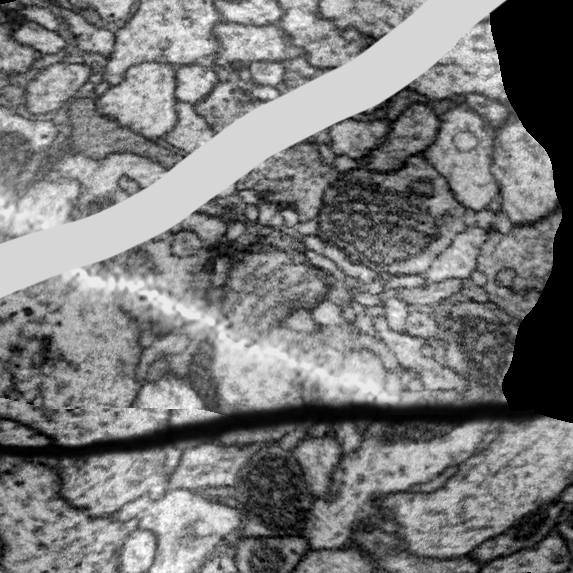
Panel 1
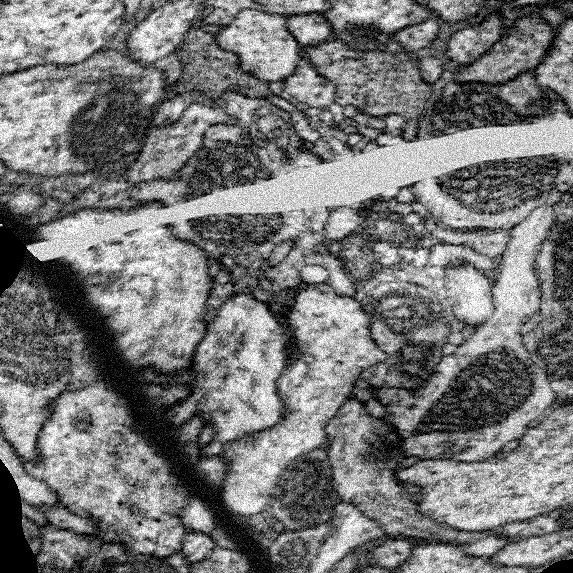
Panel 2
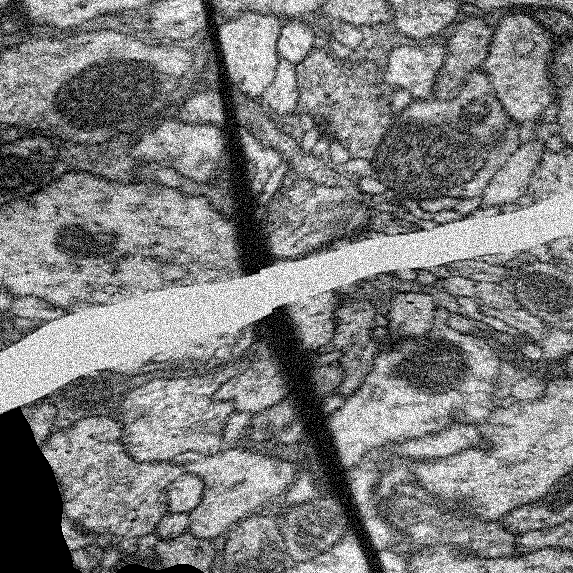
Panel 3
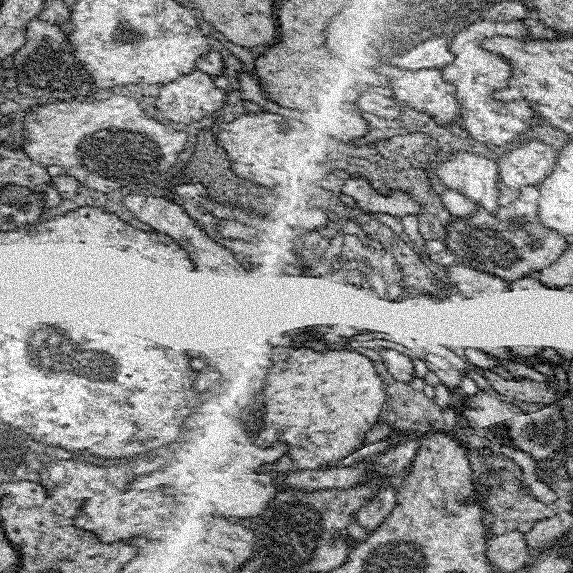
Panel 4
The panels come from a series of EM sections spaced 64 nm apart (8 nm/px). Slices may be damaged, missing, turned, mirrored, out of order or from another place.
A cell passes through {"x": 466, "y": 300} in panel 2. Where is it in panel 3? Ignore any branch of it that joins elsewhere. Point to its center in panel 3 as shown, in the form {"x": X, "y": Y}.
{"x": 411, "y": 308}

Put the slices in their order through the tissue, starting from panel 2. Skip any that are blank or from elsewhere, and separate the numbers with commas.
2, 1, 3, 4

